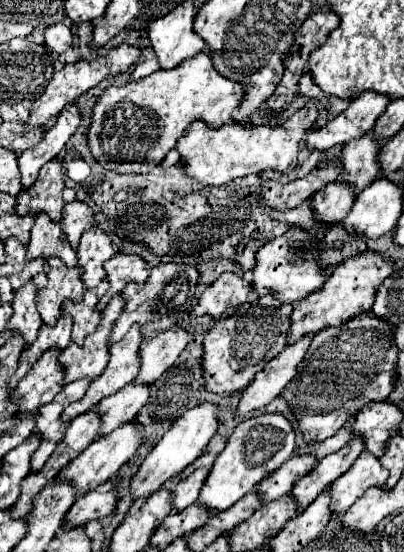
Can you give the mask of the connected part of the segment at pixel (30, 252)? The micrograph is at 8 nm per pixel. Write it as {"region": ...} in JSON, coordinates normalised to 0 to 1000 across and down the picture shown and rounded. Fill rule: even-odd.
{"region":[[[92,388],[77,417],[77,435],[67,442],[67,471],[87,467],[151,467],[161,482],[191,478],[191,460],[161,435],[151,406],[121,399],[116,388]]]}

